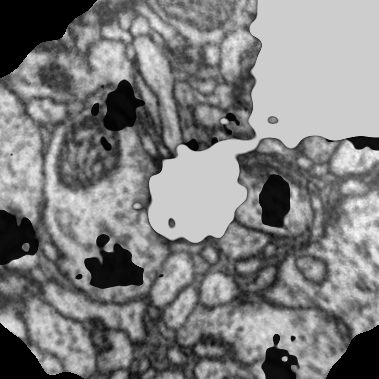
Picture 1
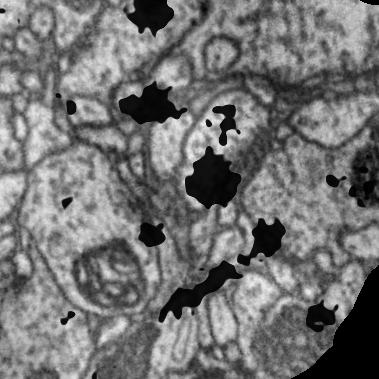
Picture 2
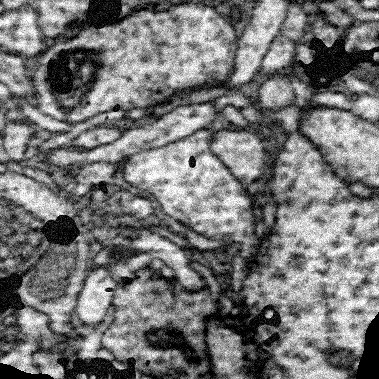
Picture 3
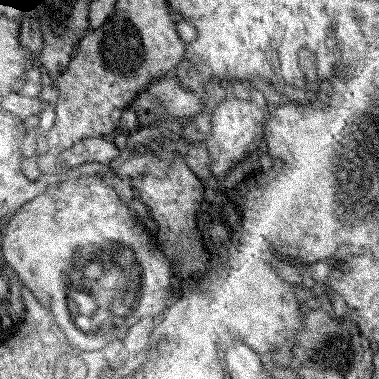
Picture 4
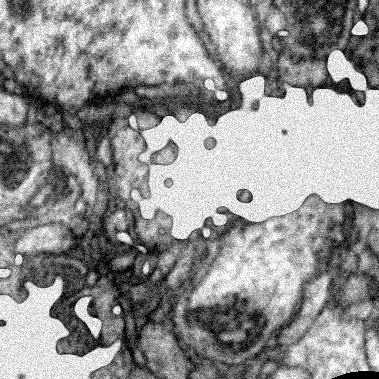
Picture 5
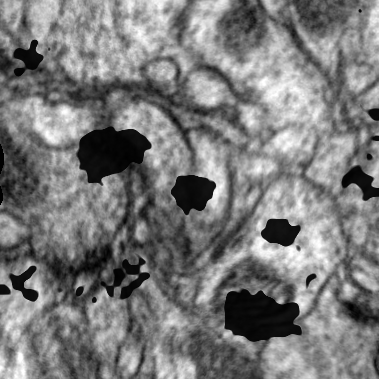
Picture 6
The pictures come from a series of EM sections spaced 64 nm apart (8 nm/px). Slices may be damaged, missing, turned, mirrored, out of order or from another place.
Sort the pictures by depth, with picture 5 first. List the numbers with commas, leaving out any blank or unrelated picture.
5, 3, 1, 2, 6, 4

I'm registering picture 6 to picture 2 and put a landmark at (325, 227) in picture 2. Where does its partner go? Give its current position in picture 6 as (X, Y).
(54, 222)

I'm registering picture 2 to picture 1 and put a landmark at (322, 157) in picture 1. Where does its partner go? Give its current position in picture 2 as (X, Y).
(300, 139)

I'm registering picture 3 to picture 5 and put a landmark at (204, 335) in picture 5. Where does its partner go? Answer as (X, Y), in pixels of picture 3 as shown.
(47, 100)

